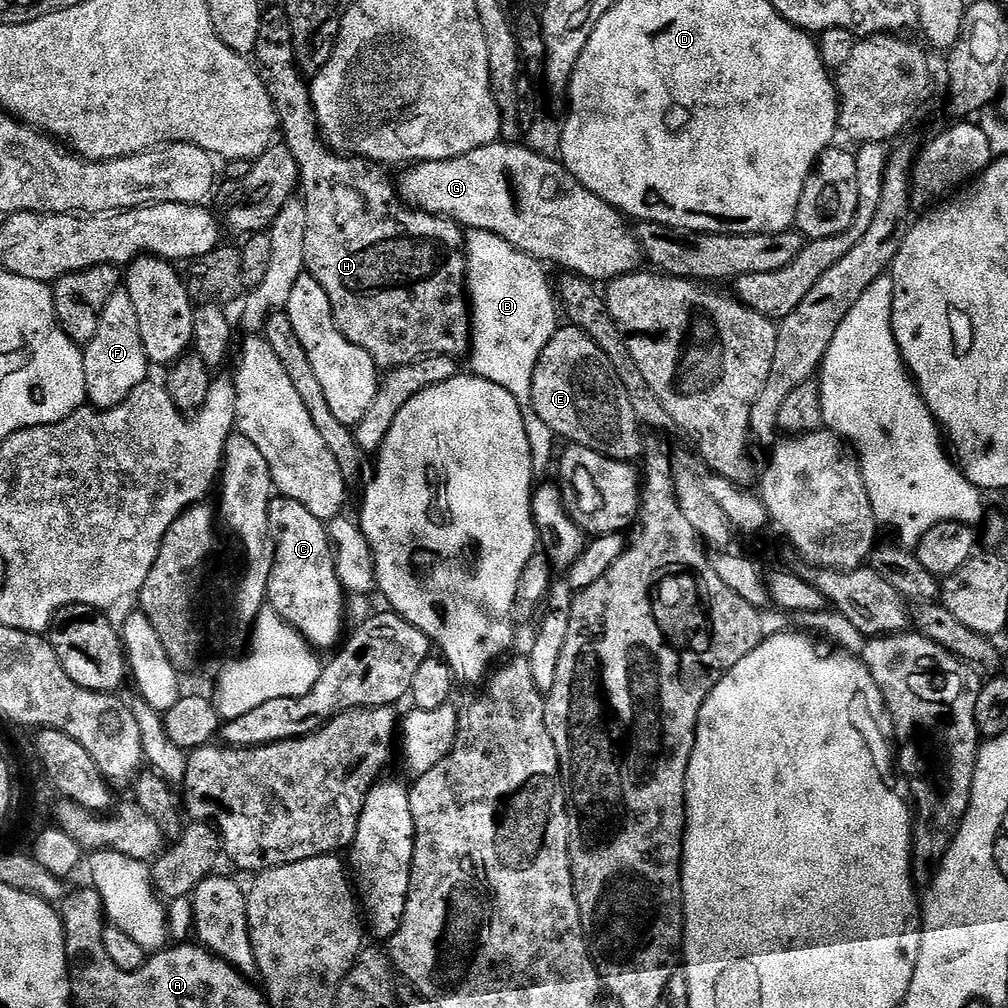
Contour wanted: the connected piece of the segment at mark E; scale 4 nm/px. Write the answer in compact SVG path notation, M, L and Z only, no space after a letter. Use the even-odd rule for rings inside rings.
M539 357L534 366L530 408L561 441L586 446L611 460L636 462L641 459L646 443L645 437L640 437L642 425L608 360L543 360Z

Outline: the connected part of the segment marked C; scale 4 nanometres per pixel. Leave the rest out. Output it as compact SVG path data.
M281 495L273 499L268 521L272 539L276 542L276 557L268 579L267 603L313 649L335 649L345 635L346 593L340 584L336 551L332 548L325 521L314 518L314 514L310 514L302 502L294 502Z

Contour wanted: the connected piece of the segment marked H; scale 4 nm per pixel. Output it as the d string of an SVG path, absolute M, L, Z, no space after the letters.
M265 7L260 17L260 29L258 30L258 42L256 43L255 59L260 59L266 67L272 71L272 77L267 77L268 92L272 101L276 104L276 113L280 116L279 131L282 133L283 143L294 154L294 158L300 166L300 187L302 199L306 206L306 258L304 266L307 275L314 277L326 290L326 296L330 298L332 313L336 319L336 325L344 337L356 346L362 346L370 358L374 358L377 369L391 370L401 368L407 364L413 364L415 360L423 360L425 356L450 356L453 358L467 357L470 352L470 304L466 299L466 253L464 250L465 233L459 224L448 220L444 216L432 216L429 212L421 212L420 209L409 206L401 199L397 185L387 176L385 169L375 162L369 162L355 154L341 154L332 151L322 139L320 123L316 121L316 108L312 105L309 85L304 84L302 77L296 73L295 64L298 64L298 49L296 39L292 37L292 23L283 7Z

